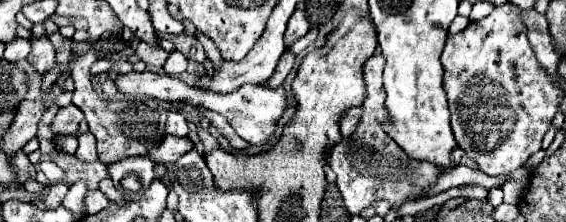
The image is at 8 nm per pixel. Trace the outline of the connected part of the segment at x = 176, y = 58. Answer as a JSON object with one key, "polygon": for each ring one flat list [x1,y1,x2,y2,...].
{"polygon":[[180,51,170,53,170,57,164,63,164,73,168,75,180,75,186,71,186,57]]}

